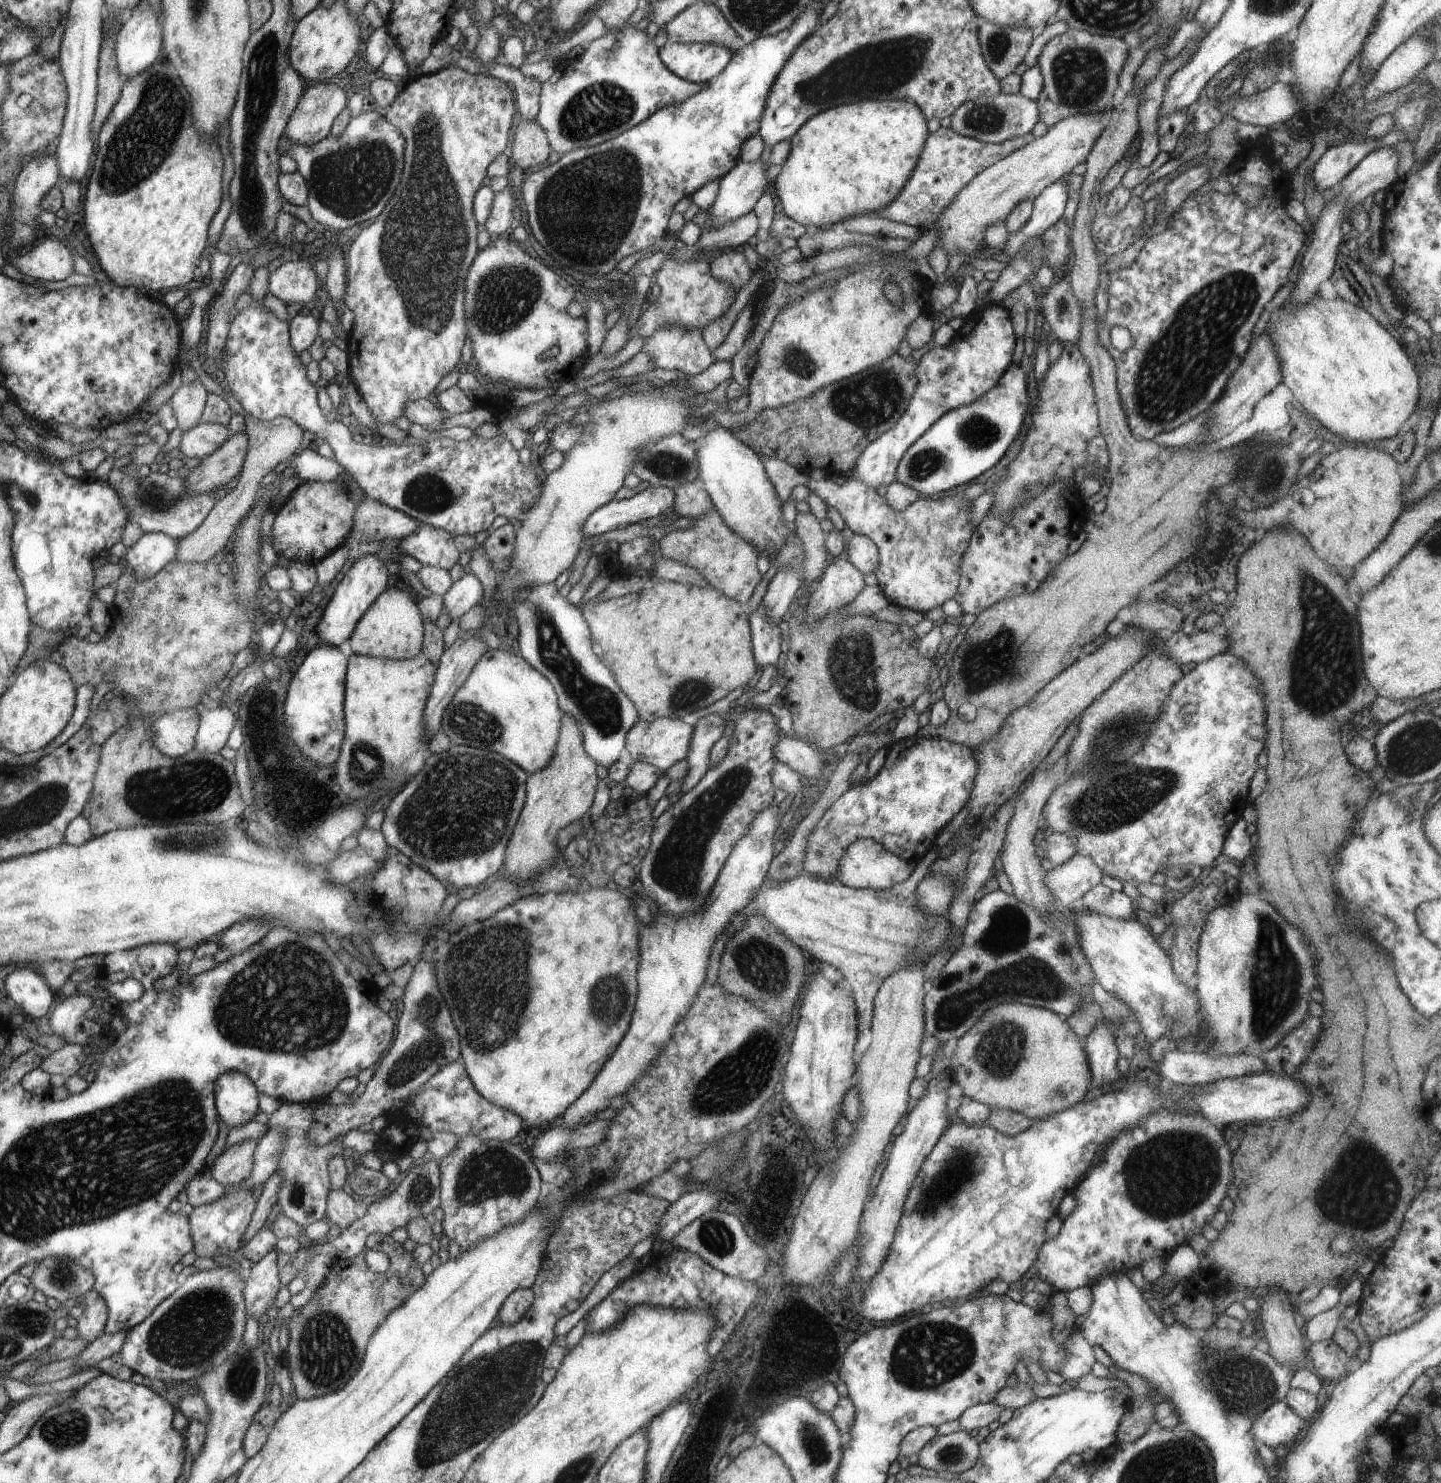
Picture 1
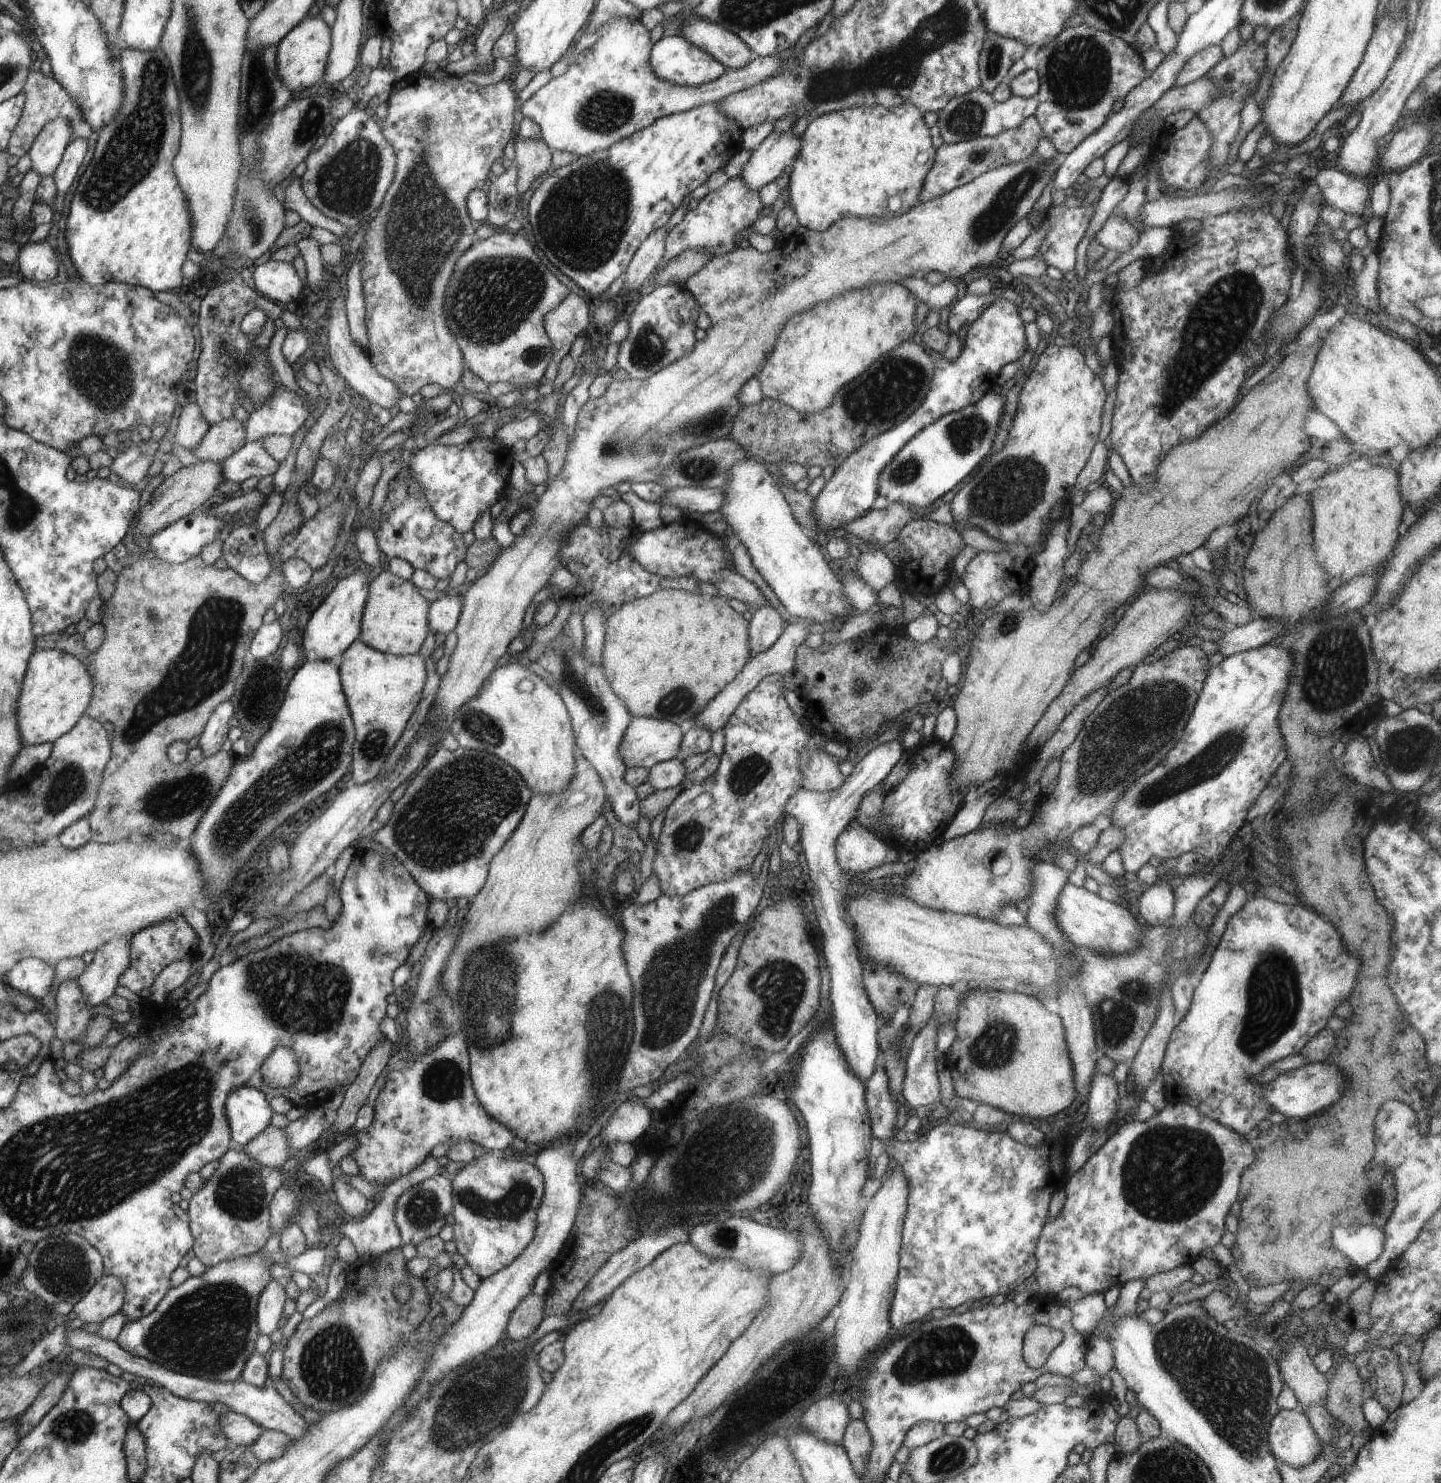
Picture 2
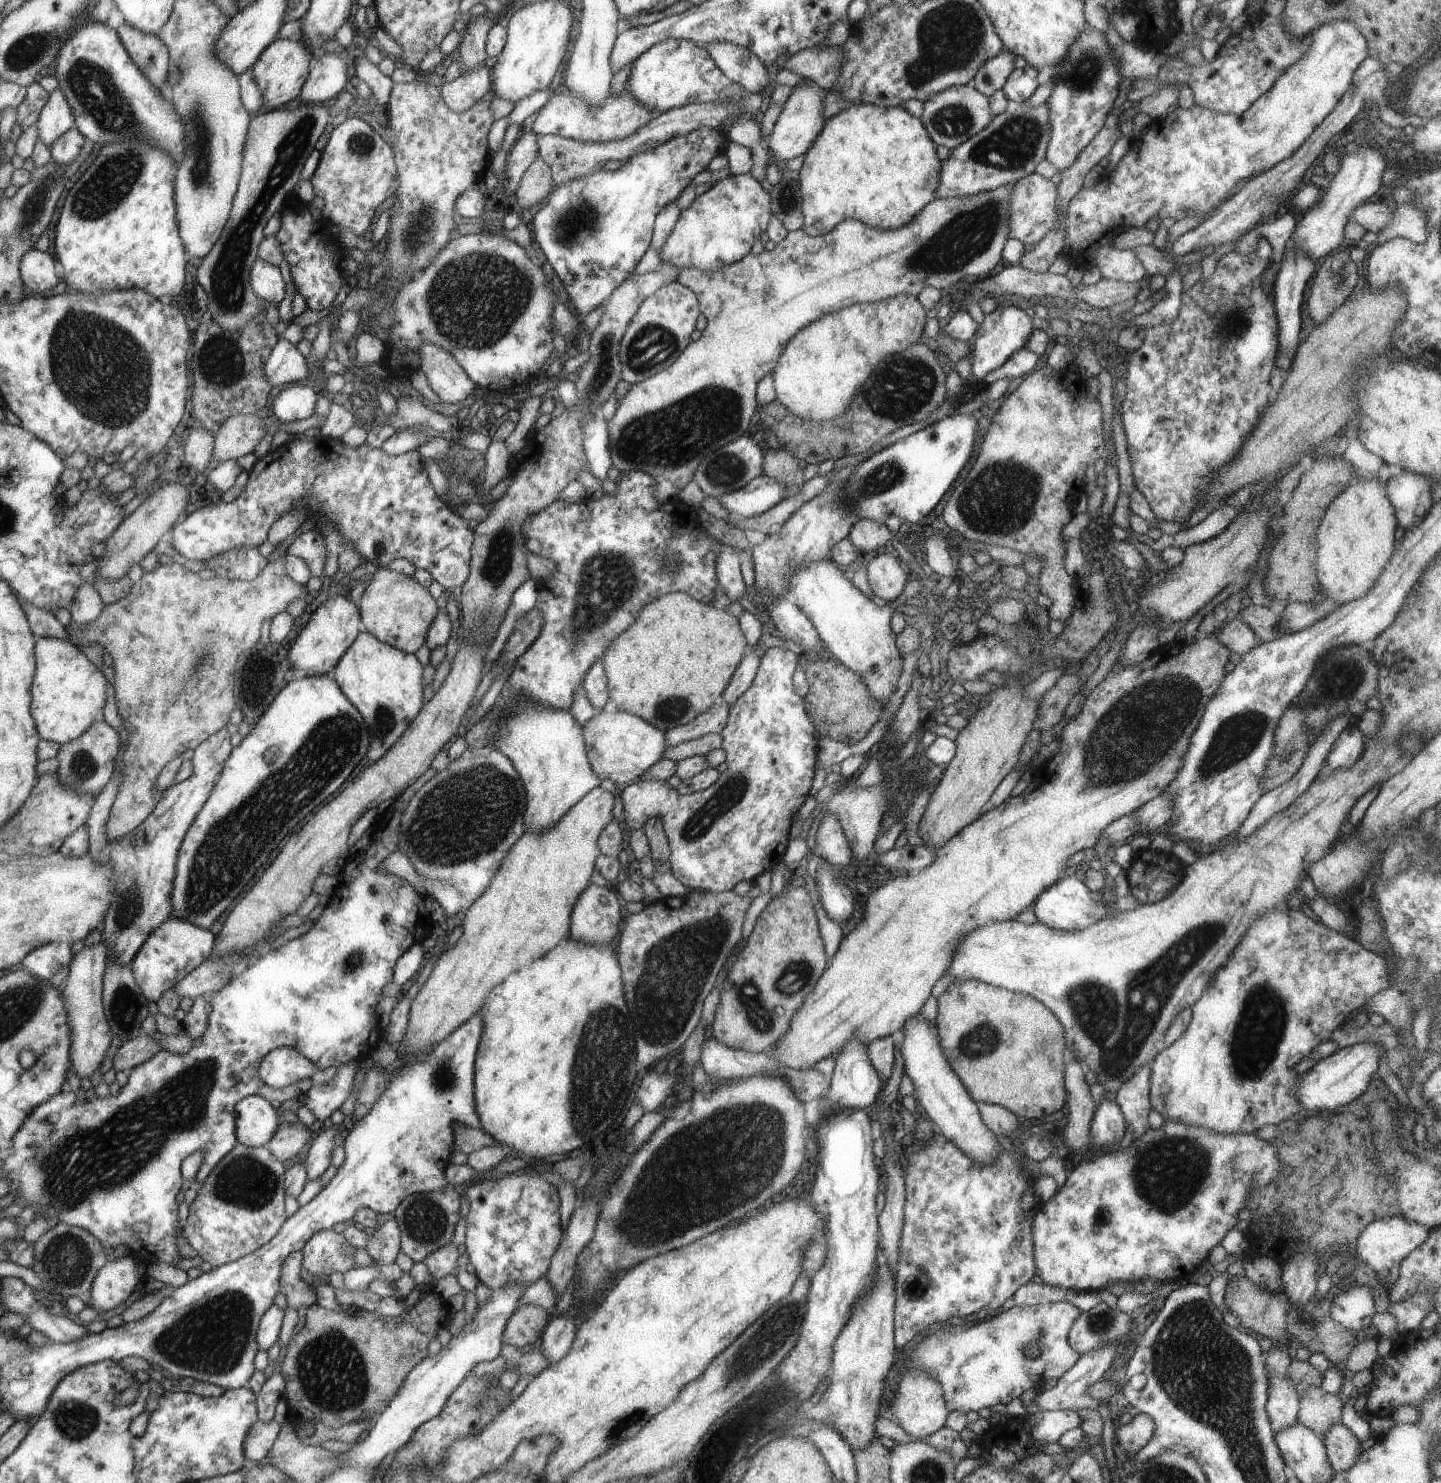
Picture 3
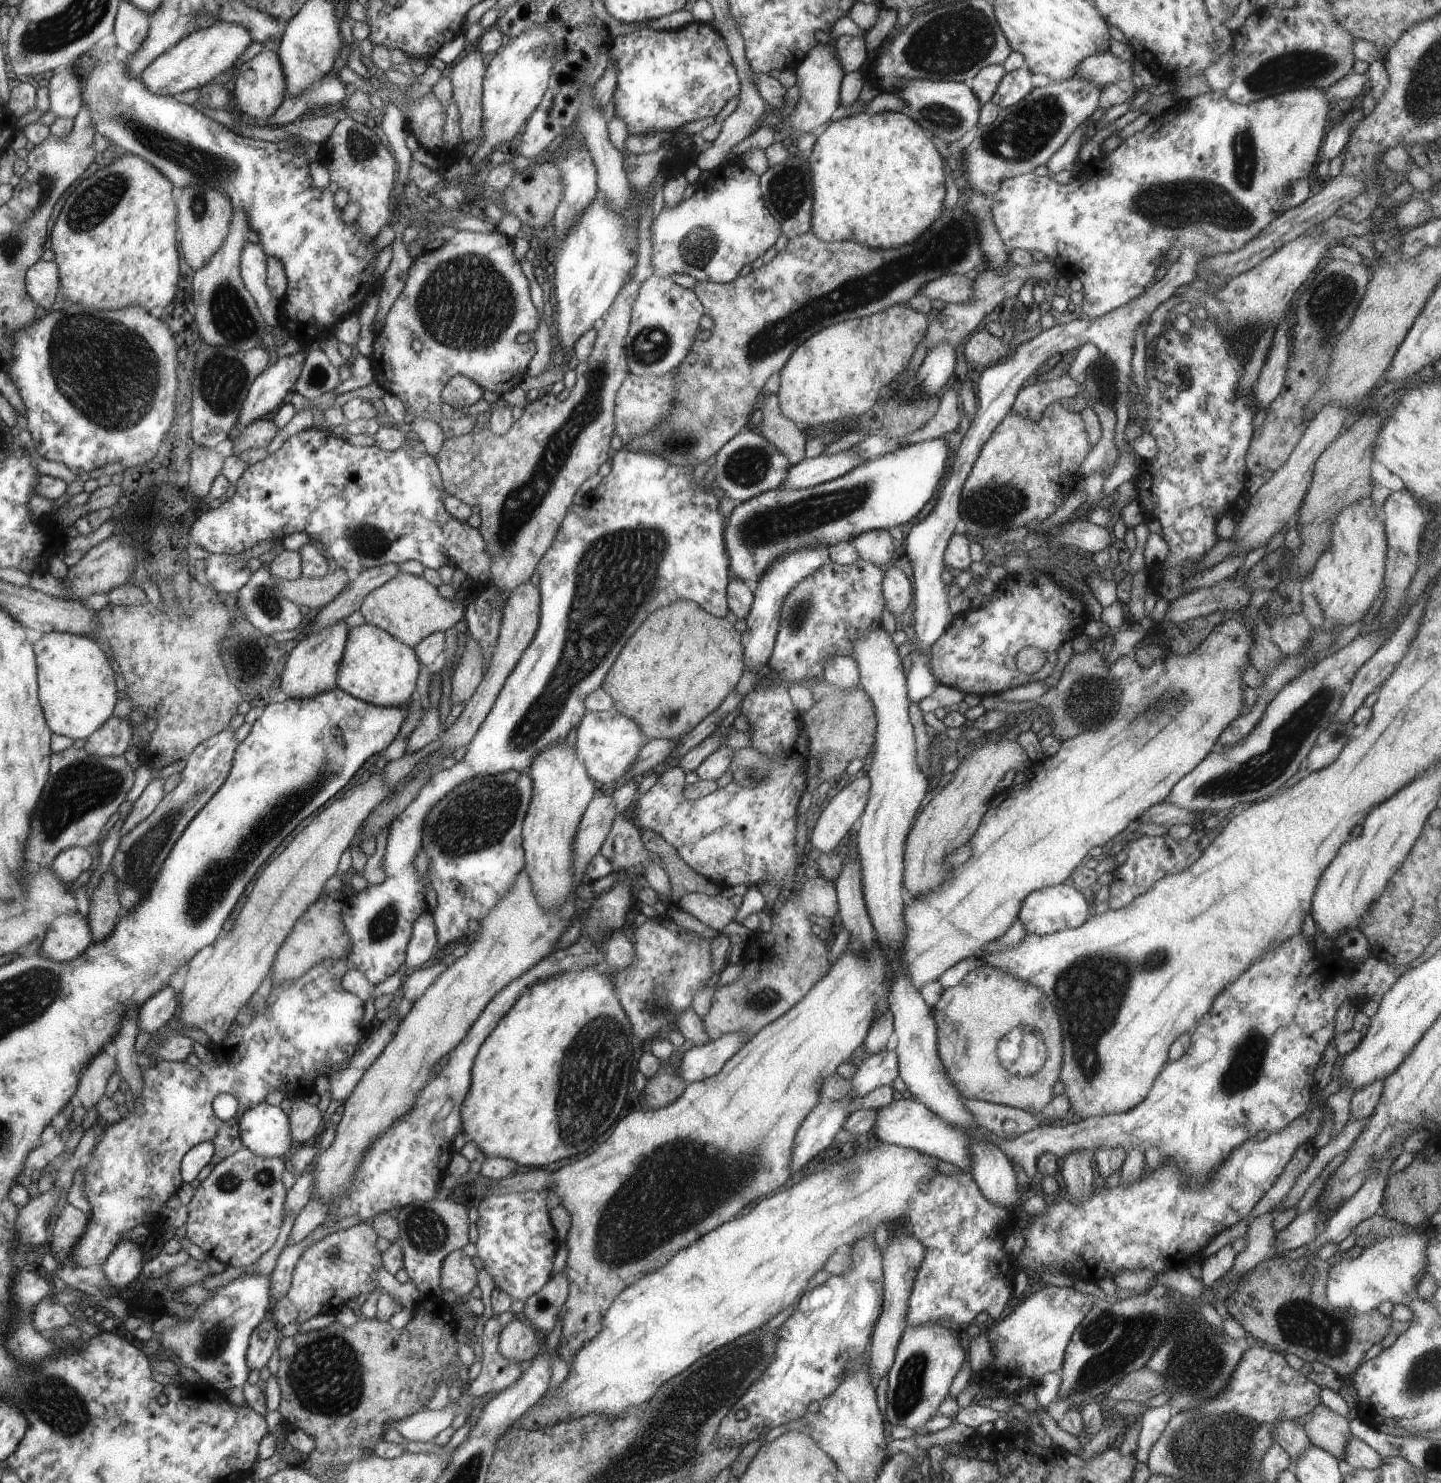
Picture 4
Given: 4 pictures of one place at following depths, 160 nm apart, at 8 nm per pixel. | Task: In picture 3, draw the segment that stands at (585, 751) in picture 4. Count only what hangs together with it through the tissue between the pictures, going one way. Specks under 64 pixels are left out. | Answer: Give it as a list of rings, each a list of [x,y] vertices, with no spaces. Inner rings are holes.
[[[614,708],[595,713],[584,724],[583,738],[588,746],[588,757],[594,771],[601,780],[612,780],[618,787],[636,782],[651,767],[656,765],[664,750],[668,747],[668,738],[664,731],[633,715]]]

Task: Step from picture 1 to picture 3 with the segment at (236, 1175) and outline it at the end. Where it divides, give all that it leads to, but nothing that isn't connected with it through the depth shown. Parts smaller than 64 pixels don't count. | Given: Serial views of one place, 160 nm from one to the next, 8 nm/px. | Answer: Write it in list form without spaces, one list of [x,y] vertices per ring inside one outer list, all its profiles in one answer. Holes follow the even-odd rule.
[[[282,1120],[280,1129],[271,1138],[268,1147],[276,1158],[284,1160],[296,1160],[296,1156],[310,1140],[312,1131],[302,1121],[287,1122]]]

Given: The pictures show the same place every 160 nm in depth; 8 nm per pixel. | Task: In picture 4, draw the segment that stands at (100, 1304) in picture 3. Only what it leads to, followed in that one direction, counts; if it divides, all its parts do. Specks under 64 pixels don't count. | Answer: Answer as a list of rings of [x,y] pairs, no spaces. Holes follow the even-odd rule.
[[[121,1239],[121,1241],[100,1268],[106,1274],[108,1284],[118,1290],[120,1288],[128,1289],[132,1280],[136,1280],[136,1276],[140,1276],[142,1266],[144,1266],[144,1258],[142,1258],[144,1248],[140,1248],[136,1240]]]

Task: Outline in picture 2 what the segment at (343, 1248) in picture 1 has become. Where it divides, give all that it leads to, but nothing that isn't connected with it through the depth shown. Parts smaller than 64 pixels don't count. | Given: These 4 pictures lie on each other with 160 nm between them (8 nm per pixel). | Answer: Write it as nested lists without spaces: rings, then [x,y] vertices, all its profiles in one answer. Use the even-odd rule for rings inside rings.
[[[433,1176],[417,1185],[411,1186],[398,1197],[395,1221],[401,1234],[403,1244],[414,1244],[417,1247],[426,1239],[436,1237],[446,1224],[446,1214],[453,1212],[456,1191],[453,1184],[444,1176]]]

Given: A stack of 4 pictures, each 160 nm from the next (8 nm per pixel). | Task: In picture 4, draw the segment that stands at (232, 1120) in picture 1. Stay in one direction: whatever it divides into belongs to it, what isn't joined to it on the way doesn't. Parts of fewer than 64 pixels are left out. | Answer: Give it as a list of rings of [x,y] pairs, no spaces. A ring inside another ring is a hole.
[[[258,1102],[240,1115],[241,1142],[261,1156],[282,1156],[292,1146],[289,1116],[279,1106]]]

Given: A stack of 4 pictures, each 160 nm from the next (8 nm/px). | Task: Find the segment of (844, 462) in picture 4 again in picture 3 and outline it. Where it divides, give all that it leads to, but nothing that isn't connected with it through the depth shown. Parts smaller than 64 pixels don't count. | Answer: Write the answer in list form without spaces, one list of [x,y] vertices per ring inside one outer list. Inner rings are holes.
[[[760,475],[740,490],[716,497],[728,512],[739,512],[744,517],[759,516],[787,498],[787,488],[774,477]]]

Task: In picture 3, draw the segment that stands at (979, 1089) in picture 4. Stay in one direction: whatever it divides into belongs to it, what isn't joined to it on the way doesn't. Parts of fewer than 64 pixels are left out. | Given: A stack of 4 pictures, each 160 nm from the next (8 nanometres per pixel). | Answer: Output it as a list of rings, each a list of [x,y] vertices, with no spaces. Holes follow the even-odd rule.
[[[972,979],[953,982],[937,1001],[935,1026],[944,1056],[977,1103],[1003,1106],[1021,1121],[1044,1118],[1064,1106],[1067,1096],[1064,1027],[1047,1006],[1033,996]]]

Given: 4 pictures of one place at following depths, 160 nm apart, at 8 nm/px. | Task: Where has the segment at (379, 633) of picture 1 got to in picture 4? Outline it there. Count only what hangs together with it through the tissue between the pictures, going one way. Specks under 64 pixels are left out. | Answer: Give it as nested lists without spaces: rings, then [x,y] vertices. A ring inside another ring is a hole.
[[[399,573],[386,584],[370,592],[359,609],[366,624],[380,627],[387,634],[412,648],[420,645],[427,637],[464,621],[465,602],[460,599],[446,600],[438,594],[433,584],[424,578],[408,573]]]

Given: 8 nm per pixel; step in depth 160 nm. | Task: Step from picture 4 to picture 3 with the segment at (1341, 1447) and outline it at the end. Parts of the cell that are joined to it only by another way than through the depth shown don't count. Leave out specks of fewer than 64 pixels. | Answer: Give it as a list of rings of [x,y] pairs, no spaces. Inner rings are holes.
[[[1310,1387],[1299,1394],[1297,1422],[1324,1436],[1330,1427],[1342,1422],[1343,1403],[1337,1394],[1327,1393],[1322,1387]]]

